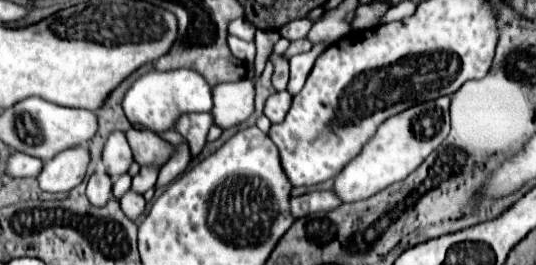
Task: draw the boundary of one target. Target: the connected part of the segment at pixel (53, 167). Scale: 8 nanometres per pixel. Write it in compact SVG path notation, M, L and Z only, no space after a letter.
M83 145L57 153L53 159L45 161L41 175L37 175L39 189L47 193L71 191L83 181L87 163L89 163L89 151Z

